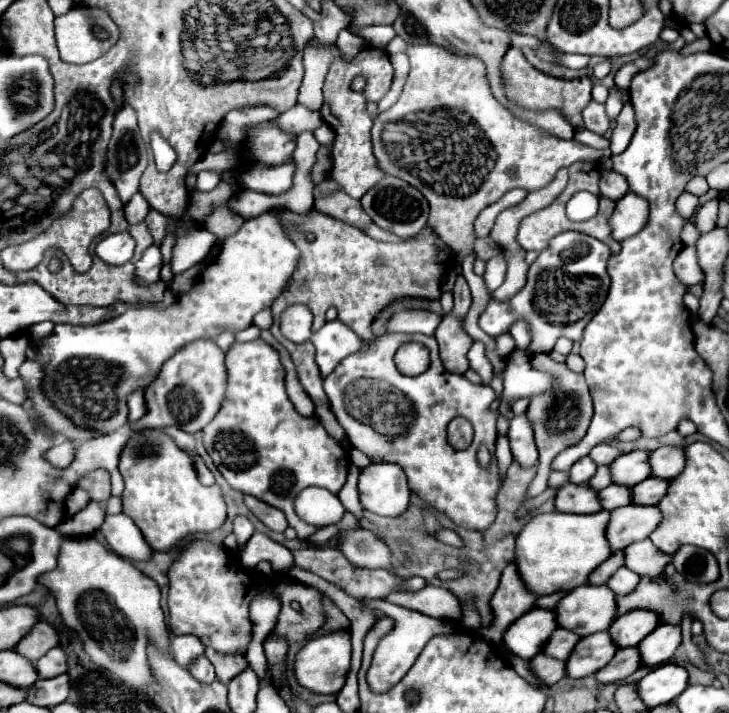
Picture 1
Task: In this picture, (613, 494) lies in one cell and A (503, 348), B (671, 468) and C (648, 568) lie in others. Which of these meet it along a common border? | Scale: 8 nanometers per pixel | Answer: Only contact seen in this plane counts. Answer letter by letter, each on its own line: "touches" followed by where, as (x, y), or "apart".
A: apart
B: apart
C: apart

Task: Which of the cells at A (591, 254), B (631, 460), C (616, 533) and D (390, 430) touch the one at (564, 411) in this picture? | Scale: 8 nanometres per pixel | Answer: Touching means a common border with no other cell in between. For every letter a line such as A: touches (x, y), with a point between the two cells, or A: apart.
A: touches (539, 354)
B: apart
C: apart
D: touches (544, 370)

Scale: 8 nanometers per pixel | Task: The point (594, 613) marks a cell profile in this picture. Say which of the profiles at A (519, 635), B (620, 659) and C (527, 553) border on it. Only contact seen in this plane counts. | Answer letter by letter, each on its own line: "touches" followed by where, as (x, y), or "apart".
A: touches (555, 617)
B: apart
C: touches (575, 587)

